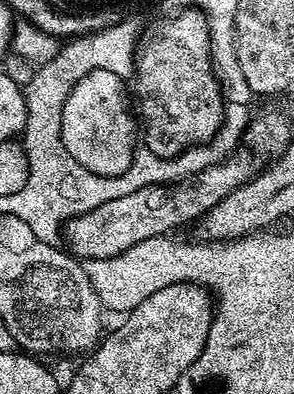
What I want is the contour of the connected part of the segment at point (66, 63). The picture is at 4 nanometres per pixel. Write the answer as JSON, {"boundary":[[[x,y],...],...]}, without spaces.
{"boundary":[[[115,21],[110,27],[103,27],[101,31],[93,31],[90,35],[79,35],[77,37],[71,38],[69,41],[63,42],[60,53],[56,53],[56,57],[52,57],[52,61],[48,61],[44,66],[37,68],[34,72],[29,84],[24,87],[26,93],[26,127],[20,132],[21,138],[26,139],[46,139],[42,141],[50,141],[53,137],[61,136],[62,134],[62,114],[64,113],[64,101],[68,101],[68,97],[72,93],[74,86],[81,81],[85,75],[92,73],[93,71],[116,71],[119,75],[126,77],[135,70],[136,67],[136,55],[130,52],[130,27],[121,27],[118,21]]]}

